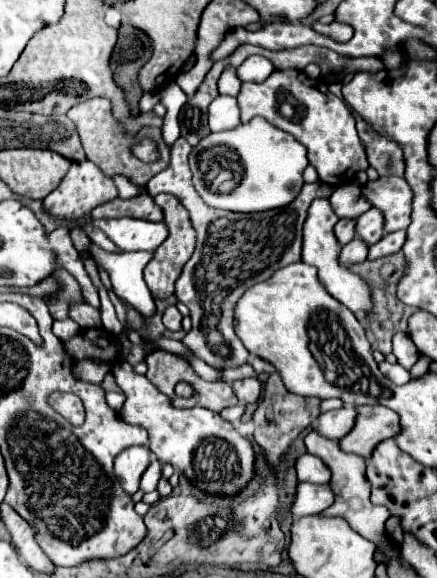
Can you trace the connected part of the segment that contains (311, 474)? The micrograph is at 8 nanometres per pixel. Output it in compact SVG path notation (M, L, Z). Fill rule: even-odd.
M301 455L295 463L295 471L297 471L297 481L303 483L303 481L309 481L309 483L329 483L329 469L325 467L325 463L315 457L315 455Z

